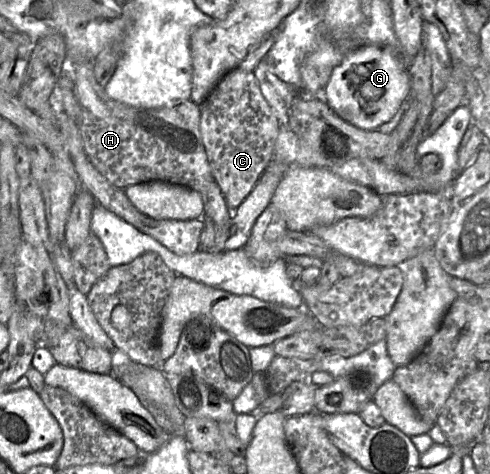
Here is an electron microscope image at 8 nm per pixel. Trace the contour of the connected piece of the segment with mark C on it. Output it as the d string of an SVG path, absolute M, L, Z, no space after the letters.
M229 71L200 103L200 132L225 203L235 212L250 193L273 155L280 123L264 99L254 72Z

